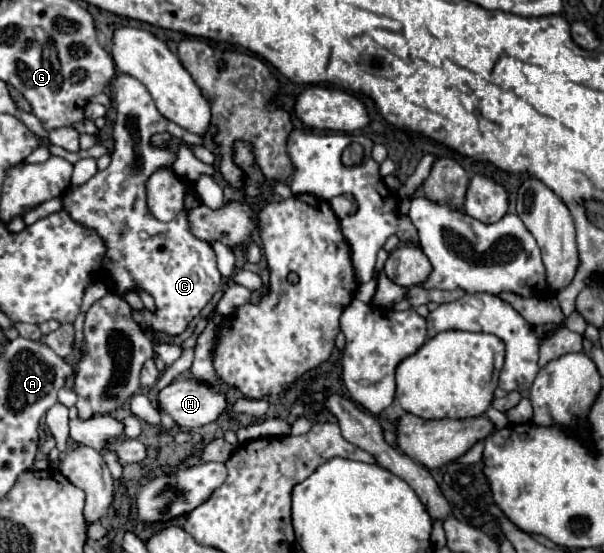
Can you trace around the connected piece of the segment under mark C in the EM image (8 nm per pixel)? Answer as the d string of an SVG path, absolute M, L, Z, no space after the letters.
M121 73L115 77L113 99L117 103L117 119L113 129L115 147L111 165L105 171L97 171L81 187L73 187L69 195L63 195L63 209L69 211L75 221L95 229L105 239L107 255L103 269L109 273L111 287L117 295L123 295L135 287L141 287L153 295L157 311L133 311L133 319L143 327L149 323L155 333L179 335L221 287L221 275L211 245L193 237L185 219L187 211L201 203L193 189L187 195L183 213L173 221L163 223L149 213L145 199L145 179L149 179L157 167L171 167L175 161L173 151L155 149L149 145L149 139L155 133L169 133L191 145L201 145L201 137L165 119L157 111L149 91L131 75Z

